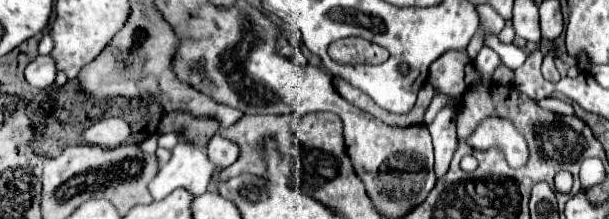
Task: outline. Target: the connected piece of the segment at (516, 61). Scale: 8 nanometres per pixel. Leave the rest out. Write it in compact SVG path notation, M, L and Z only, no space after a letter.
M489 35L489 37L485 39L485 45L491 47L493 51L497 51L497 55L499 55L501 61L503 61L503 65L509 67L511 71L515 71L517 67L521 67L521 65L525 63L525 59L527 59L527 55L525 55L523 49L519 49L519 47L515 47L515 45L505 45L505 43L501 43L495 35Z

